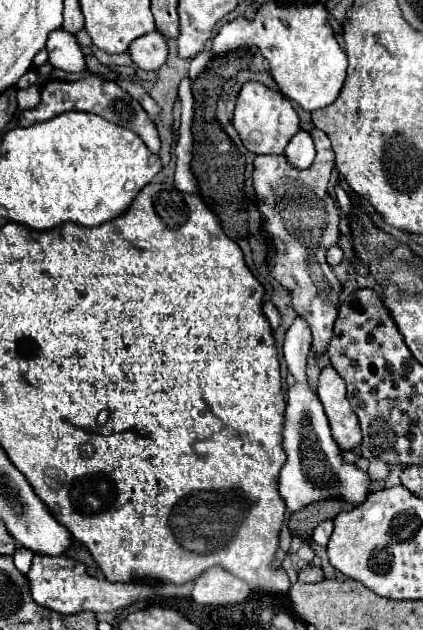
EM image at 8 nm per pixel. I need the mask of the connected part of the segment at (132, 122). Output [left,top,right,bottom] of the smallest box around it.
[18,77,160,153]

